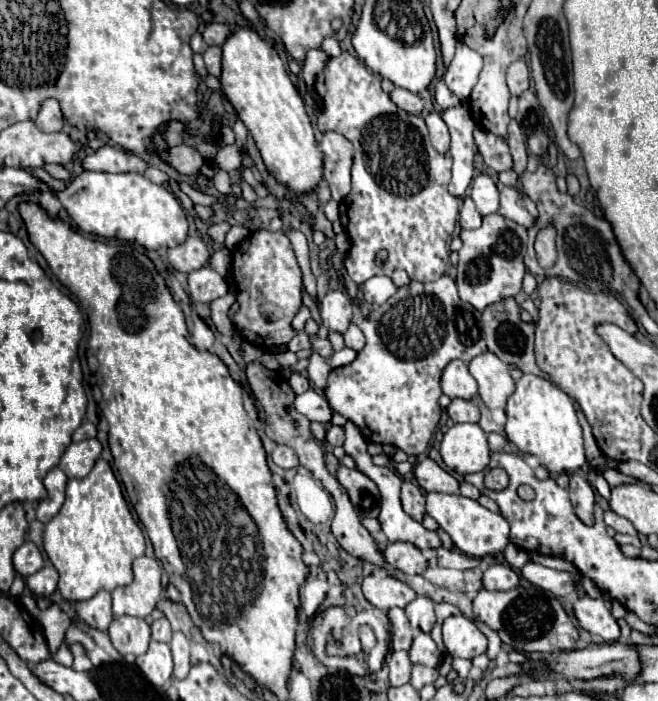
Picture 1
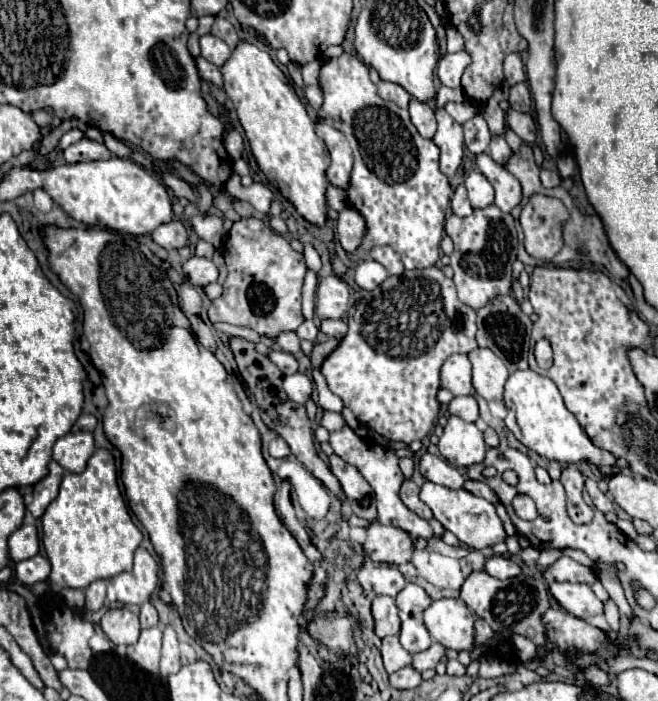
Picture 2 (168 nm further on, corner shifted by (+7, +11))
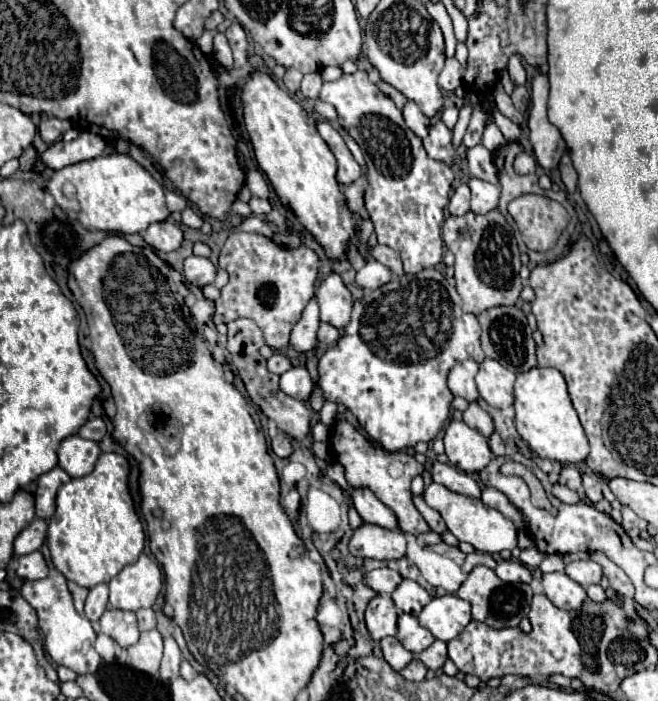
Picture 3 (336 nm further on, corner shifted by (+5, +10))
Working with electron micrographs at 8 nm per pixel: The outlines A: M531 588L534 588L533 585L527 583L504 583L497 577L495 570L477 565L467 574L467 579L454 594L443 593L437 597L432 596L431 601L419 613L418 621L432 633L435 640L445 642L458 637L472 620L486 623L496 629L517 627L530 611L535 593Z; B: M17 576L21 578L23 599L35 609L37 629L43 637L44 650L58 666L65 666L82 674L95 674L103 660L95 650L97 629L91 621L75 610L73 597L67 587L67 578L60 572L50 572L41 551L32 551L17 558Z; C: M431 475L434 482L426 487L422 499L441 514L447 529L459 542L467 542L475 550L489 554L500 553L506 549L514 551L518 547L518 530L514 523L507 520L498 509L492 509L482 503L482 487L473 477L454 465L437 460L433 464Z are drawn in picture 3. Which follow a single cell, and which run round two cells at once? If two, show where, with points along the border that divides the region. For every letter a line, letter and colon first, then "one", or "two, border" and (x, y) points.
A: two, border (454, 594), (468, 602), (471, 607), (472, 619)
B: two, border (50, 572), (42, 578), (23, 578), (21, 580)
C: two, border (434, 482), (439, 482), (455, 492), (480, 500)

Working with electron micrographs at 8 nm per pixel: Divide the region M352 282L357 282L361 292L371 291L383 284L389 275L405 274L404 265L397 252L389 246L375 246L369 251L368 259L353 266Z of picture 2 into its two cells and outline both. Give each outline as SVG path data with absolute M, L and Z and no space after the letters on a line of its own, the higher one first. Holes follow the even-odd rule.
M375 246L369 251L369 257L382 264L390 275L402 276L405 274L403 261L389 246Z
M370 257L354 264L353 270L352 282L357 282L357 286L363 288L361 292L374 290L377 286L383 284L390 275L382 264Z

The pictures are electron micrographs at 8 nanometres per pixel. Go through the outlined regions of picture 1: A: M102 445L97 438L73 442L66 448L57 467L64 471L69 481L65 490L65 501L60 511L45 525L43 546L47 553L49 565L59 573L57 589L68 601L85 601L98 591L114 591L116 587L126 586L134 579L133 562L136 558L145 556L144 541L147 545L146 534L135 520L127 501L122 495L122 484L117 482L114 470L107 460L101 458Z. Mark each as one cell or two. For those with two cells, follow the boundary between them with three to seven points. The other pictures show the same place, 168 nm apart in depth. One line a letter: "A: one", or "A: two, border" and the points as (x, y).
A: two, border (100, 458), (95, 461), (92, 468), (83, 477), (69, 479)

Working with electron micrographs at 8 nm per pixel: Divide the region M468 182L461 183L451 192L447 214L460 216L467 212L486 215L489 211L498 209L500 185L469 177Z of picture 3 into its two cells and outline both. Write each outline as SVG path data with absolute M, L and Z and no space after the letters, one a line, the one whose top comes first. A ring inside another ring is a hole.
M469 177L468 184L471 191L470 212L477 215L486 215L489 211L498 209L500 198L500 185Z
M468 182L461 183L451 192L447 214L460 216L470 212L471 191Z

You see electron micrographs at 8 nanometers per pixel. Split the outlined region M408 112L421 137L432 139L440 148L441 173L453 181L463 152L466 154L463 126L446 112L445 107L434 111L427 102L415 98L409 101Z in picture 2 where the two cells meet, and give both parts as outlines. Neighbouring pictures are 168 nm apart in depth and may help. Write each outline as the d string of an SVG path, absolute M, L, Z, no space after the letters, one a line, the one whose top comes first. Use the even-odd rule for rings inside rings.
M412 98L409 101L408 112L412 124L415 125L422 138L433 139L437 133L437 119L433 108L427 102L420 102Z
M445 107L437 108L435 114L438 127L432 140L440 148L440 170L453 181L457 168L461 166L463 152L466 154L463 126L446 112Z

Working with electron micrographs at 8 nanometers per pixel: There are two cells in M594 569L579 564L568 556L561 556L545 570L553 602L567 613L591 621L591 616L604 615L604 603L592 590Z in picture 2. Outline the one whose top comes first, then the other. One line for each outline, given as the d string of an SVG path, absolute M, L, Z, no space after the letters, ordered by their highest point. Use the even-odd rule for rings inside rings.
M561 556L545 570L546 580L557 582L586 583L592 585L594 569L579 564L568 556Z
M552 580L548 585L553 602L572 616L591 621L591 616L601 618L604 615L604 603L597 598L591 585Z

